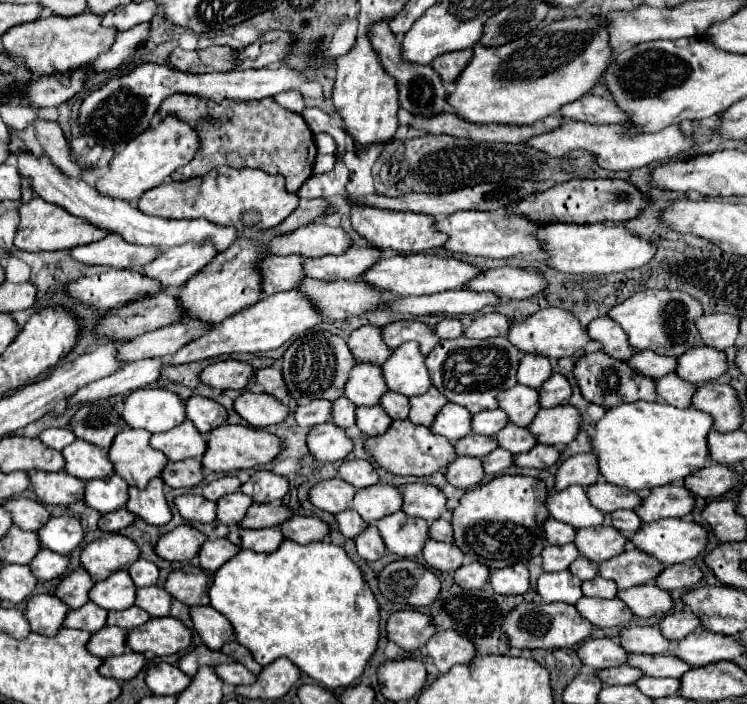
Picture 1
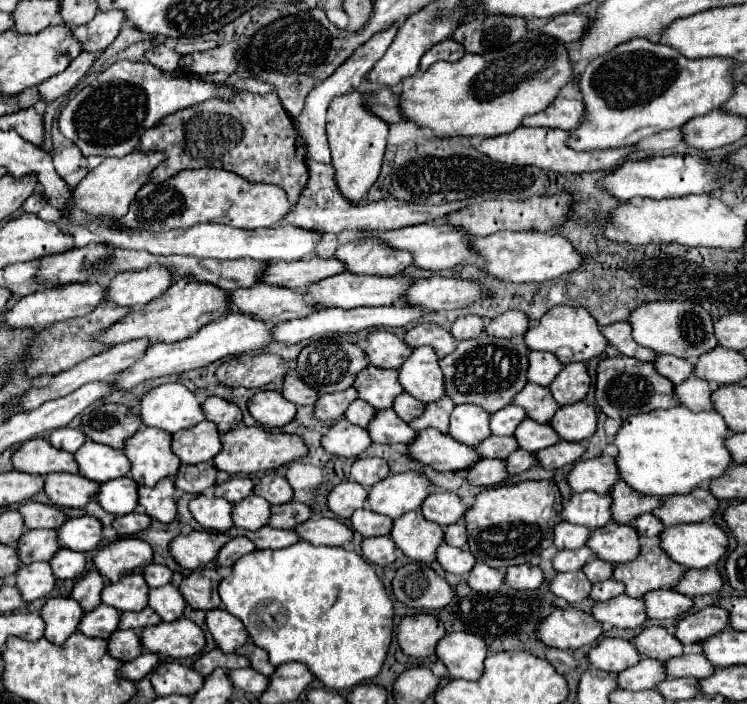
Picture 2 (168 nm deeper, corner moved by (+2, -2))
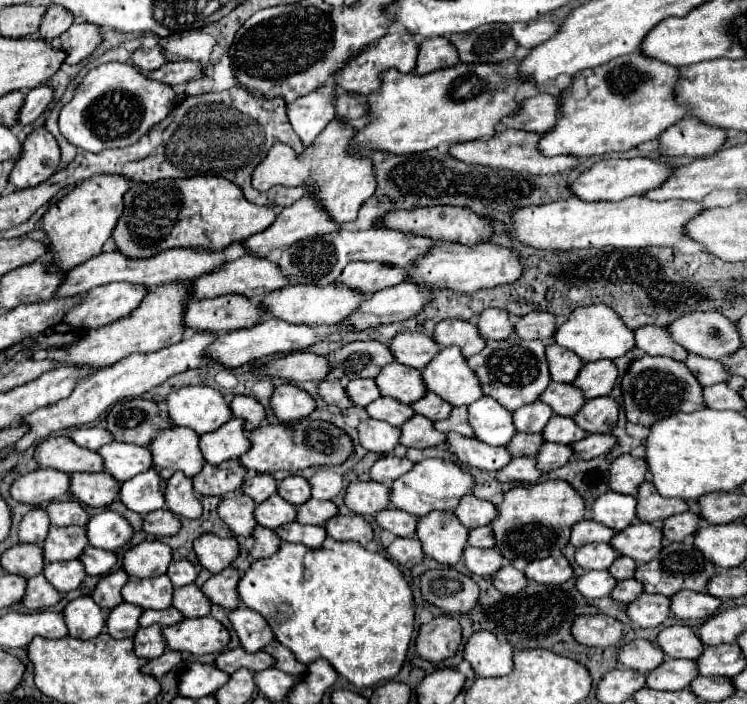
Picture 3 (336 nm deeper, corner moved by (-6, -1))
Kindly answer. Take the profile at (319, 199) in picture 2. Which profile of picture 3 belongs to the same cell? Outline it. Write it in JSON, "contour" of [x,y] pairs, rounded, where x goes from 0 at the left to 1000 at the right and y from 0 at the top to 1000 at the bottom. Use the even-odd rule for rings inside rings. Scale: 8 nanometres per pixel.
{"contour":[[[407,277],[394,291],[380,294],[378,303],[369,308],[369,314],[356,328],[332,337],[321,348],[329,354],[329,359],[335,359],[340,365],[359,365],[364,357],[369,357],[375,351],[386,351],[386,348],[396,345],[399,339],[410,339],[412,334],[428,334],[428,331],[436,331],[436,328],[455,328],[455,320],[442,314],[439,305],[431,297],[423,294],[423,286],[420,286],[418,277]]]}

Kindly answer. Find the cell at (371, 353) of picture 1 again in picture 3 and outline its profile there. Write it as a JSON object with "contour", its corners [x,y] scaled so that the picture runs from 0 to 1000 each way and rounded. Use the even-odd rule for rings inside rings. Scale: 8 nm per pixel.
{"contour":[[[544,470],[527,479],[522,490],[533,516],[565,527],[589,499],[589,490],[565,470]]]}

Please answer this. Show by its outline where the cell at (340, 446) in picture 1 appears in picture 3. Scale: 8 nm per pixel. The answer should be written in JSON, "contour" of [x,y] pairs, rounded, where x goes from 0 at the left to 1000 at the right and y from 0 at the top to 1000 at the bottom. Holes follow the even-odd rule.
{"contour":[[[493,595],[479,604],[479,624],[493,641],[503,643],[522,643],[535,626],[538,612],[533,607],[525,607],[517,598]]]}

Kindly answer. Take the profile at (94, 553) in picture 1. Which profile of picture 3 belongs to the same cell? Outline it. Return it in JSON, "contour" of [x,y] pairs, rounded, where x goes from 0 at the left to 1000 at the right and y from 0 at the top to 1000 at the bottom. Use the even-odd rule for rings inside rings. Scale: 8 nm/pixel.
{"contour":[[[193,768],[166,786],[166,808],[174,820],[220,817],[230,797],[230,780],[217,768]]]}

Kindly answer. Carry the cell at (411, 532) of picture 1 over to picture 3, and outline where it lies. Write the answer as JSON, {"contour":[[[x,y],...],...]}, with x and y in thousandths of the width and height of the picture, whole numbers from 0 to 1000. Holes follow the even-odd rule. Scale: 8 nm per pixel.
{"contour":[[[578,726],[560,740],[557,763],[565,768],[565,780],[573,791],[584,794],[592,803],[610,803],[627,771],[627,751],[613,740],[608,726]]]}

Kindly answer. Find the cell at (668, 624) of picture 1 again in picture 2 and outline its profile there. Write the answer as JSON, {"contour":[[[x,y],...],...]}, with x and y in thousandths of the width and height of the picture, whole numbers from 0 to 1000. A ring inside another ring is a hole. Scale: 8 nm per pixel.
{"contour":[[[953,861],[942,864],[929,872],[918,872],[905,889],[902,889],[902,903],[913,915],[926,915],[926,912],[940,912],[948,903],[967,898],[975,892],[975,875],[972,866]]]}

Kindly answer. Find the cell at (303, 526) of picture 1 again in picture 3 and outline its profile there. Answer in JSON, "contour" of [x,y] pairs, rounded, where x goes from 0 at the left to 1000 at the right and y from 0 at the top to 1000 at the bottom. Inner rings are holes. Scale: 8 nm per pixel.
{"contour":[[[450,732],[434,749],[450,768],[477,768],[490,777],[501,766],[501,751],[485,732]]]}

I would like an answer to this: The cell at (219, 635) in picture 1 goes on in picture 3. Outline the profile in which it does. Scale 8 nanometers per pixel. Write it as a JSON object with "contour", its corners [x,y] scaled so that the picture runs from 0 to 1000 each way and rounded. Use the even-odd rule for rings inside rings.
{"contour":[[[319,862],[319,865],[308,868],[305,876],[329,925],[335,925],[335,928],[351,925],[359,913],[367,911],[367,899],[348,871],[337,868],[332,862]]]}

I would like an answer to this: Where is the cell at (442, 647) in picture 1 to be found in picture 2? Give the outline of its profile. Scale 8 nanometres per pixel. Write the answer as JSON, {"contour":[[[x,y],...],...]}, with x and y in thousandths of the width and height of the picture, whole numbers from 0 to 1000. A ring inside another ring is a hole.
{"contour":[[[605,898],[586,912],[584,932],[600,949],[602,963],[640,966],[648,955],[651,915],[643,903],[627,898]]]}

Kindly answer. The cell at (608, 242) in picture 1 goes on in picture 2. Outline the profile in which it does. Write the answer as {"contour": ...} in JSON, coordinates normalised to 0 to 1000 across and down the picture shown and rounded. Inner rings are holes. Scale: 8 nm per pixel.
{"contour":[[[664,330],[648,338],[637,338],[635,349],[648,369],[648,384],[669,398],[680,401],[731,401],[744,398],[752,389],[768,386],[782,375],[782,361],[747,330]]]}

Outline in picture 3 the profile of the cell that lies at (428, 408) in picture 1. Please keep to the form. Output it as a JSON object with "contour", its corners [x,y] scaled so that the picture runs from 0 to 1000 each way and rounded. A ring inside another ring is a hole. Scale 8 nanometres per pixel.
{"contour":[[[608,578],[602,592],[584,598],[581,607],[592,615],[613,615],[621,621],[635,621],[635,609],[627,601],[627,581],[624,578]]]}

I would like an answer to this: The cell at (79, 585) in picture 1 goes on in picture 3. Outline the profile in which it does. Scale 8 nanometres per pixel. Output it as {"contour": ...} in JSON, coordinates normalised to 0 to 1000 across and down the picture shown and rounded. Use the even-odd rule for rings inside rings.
{"contour":[[[166,808],[145,814],[139,822],[134,822],[134,828],[129,831],[123,851],[137,862],[137,865],[153,865],[155,859],[161,859],[166,851],[161,845],[161,837],[169,831],[171,825],[171,814]]]}

